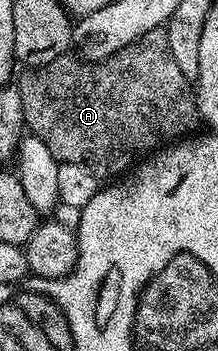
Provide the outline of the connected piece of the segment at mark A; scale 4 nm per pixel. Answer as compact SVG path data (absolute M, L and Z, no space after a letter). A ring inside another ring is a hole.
M165 28L148 31L140 40L118 50L106 61L87 63L74 57L66 55L38 68L31 68L16 81L20 99L24 103L26 129L42 138L59 163L80 163L93 169L99 178L114 179L125 174L147 155L177 142L193 130L190 128L194 124L199 124L195 86L191 78L180 71L172 56Z

